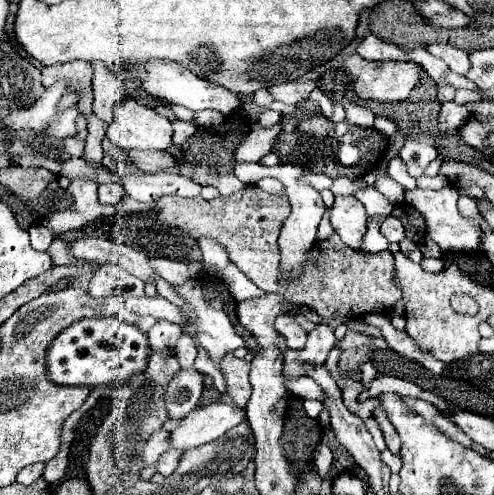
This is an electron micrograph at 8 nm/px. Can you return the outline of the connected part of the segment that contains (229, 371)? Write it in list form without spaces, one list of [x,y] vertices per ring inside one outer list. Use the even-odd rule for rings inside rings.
[[[227,352],[221,360],[221,374],[225,378],[225,388],[231,400],[245,408],[251,396],[251,384],[249,384],[249,362],[239,360],[233,356],[233,352]]]

